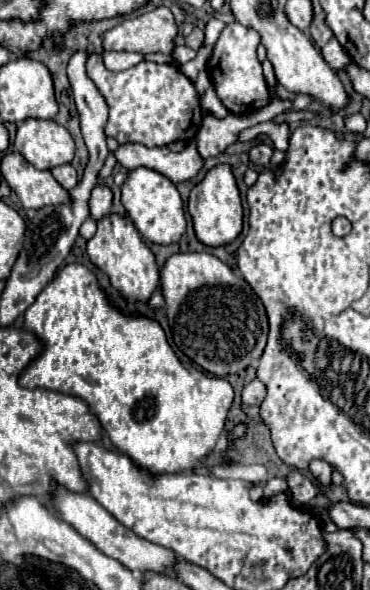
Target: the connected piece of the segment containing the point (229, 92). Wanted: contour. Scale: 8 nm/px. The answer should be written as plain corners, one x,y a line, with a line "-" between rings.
231,22
223,28
223,32
213,48
211,60
207,64
207,72
209,72
211,80
215,82
219,100
225,104
225,108
231,114
237,114
237,116
253,114
255,110
263,108
271,100
263,72
261,72
261,64
255,54
257,46
259,46
259,34
255,30
245,28
239,22

